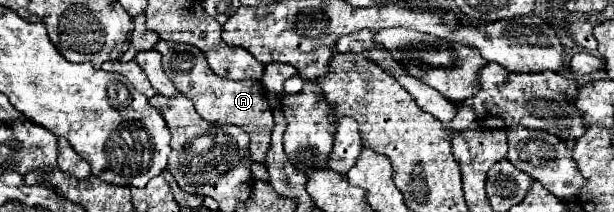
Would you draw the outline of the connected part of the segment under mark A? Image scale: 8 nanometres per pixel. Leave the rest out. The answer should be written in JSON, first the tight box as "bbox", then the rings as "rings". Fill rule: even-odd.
{"bbox":[156,41,274,163],"rings":[[[158,41],[156,49],[162,53],[166,75],[174,81],[176,89],[182,95],[194,101],[194,107],[200,113],[200,117],[206,121],[224,121],[224,123],[240,125],[250,135],[252,159],[264,163],[266,151],[270,147],[270,133],[274,127],[274,119],[272,119],[272,109],[266,103],[262,83],[256,79],[246,79],[246,81],[220,79],[218,75],[214,75],[214,71],[210,71],[202,51],[190,45]]]}

